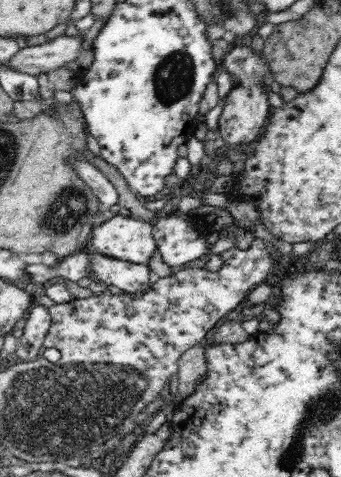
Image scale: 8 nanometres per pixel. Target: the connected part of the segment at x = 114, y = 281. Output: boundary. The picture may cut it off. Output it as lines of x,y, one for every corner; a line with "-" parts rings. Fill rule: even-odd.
89,249
91,268
88,277
92,280
101,280
108,285
117,286
126,293
142,293
149,283
155,279
147,264
134,264
120,261

